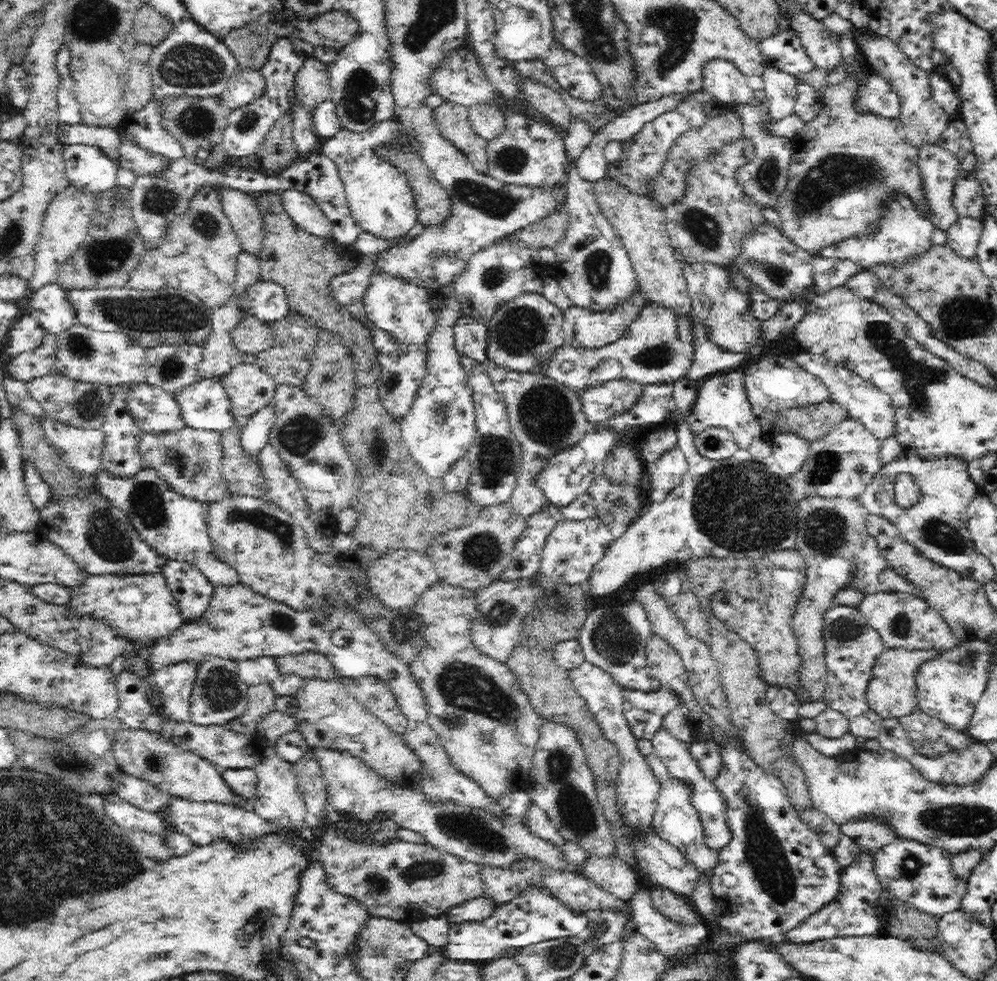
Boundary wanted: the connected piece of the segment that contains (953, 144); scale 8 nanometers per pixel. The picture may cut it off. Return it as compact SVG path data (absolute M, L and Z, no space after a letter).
M952 119L946 130L938 137L937 142L942 148L948 149L956 155L959 162L972 160L976 162L976 153L974 153L974 143L970 138L970 131L963 120Z

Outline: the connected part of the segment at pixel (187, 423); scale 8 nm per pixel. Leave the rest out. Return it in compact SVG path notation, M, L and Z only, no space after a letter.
M218 379L200 381L188 384L186 388L178 390L172 394L174 401L180 408L180 414L184 427L214 430L222 432L226 428L232 427L232 417L230 414L230 401L222 389Z

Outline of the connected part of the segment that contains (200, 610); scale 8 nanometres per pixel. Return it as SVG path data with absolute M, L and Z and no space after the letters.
M166 559L161 574L186 622L200 620L210 608L217 584L210 582L196 566L180 560Z

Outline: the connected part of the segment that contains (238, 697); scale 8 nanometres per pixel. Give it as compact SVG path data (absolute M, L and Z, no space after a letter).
M209 657L202 662L196 676L190 706L190 721L202 726L227 727L228 724L251 714L249 686L240 678L236 660Z

